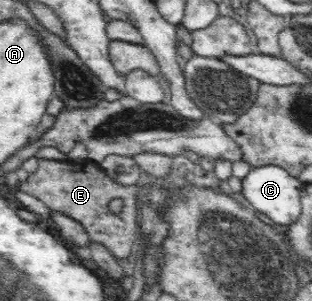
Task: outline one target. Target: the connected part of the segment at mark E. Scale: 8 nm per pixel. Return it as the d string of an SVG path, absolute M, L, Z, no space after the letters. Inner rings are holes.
M38 159L38 168L30 173L26 181L18 188L41 199L51 210L67 214L89 234L91 241L99 243L100 247L107 247L109 252L117 259L129 258L133 253L133 245L137 239L137 226L139 207L135 199L134 186L119 185L95 160L85 159L82 162L65 160ZM112 197L123 199L124 208L121 212L111 212L106 205Z

